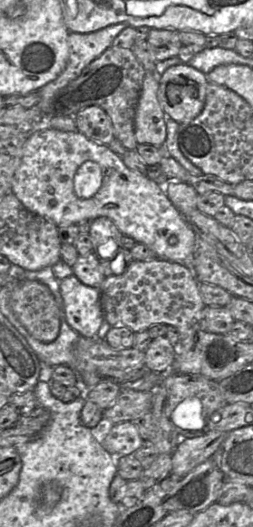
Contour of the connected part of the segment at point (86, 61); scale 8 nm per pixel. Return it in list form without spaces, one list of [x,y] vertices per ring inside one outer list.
[[[116,23],[91,33],[69,33],[69,59],[60,75],[40,90],[37,107],[44,115],[55,94],[75,80],[83,70],[106,49],[112,47],[115,37],[126,27],[126,23]]]

